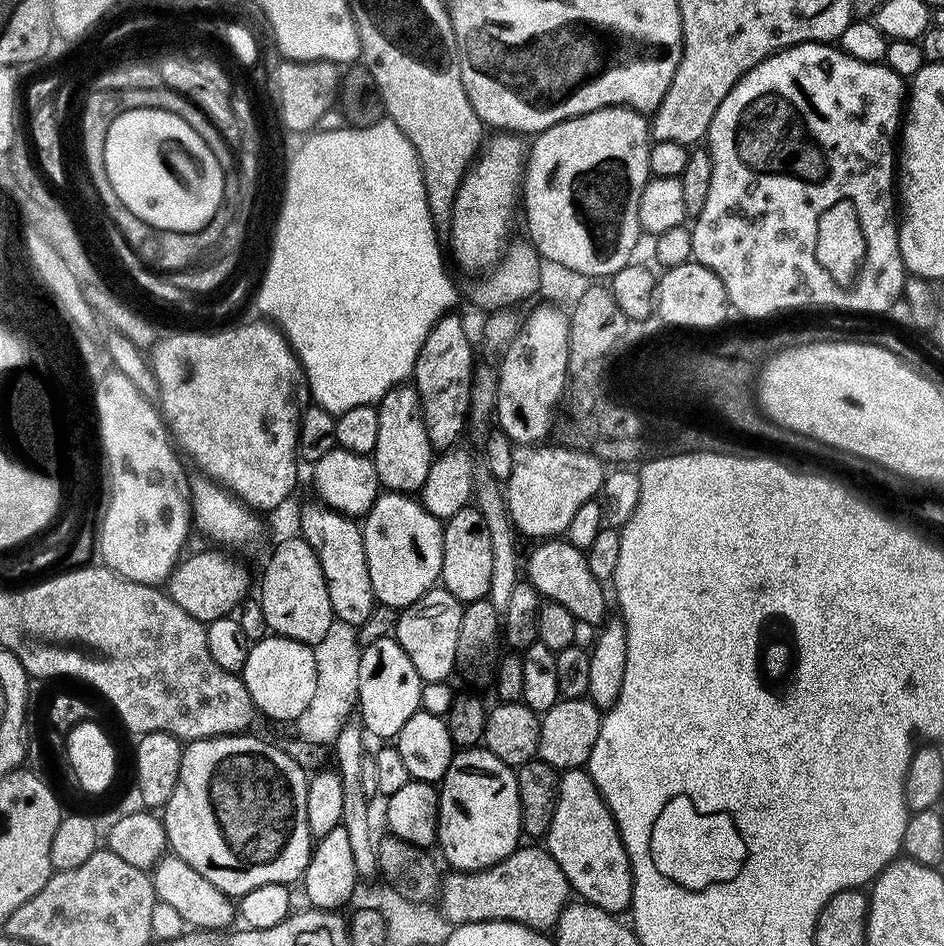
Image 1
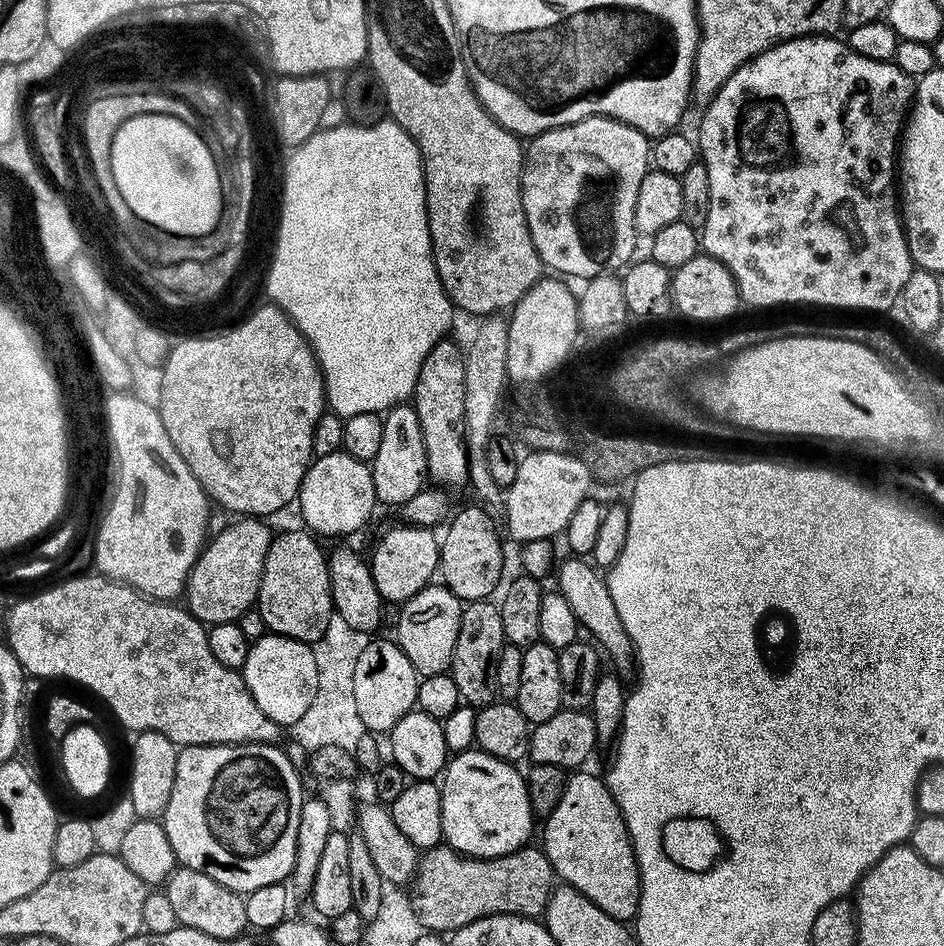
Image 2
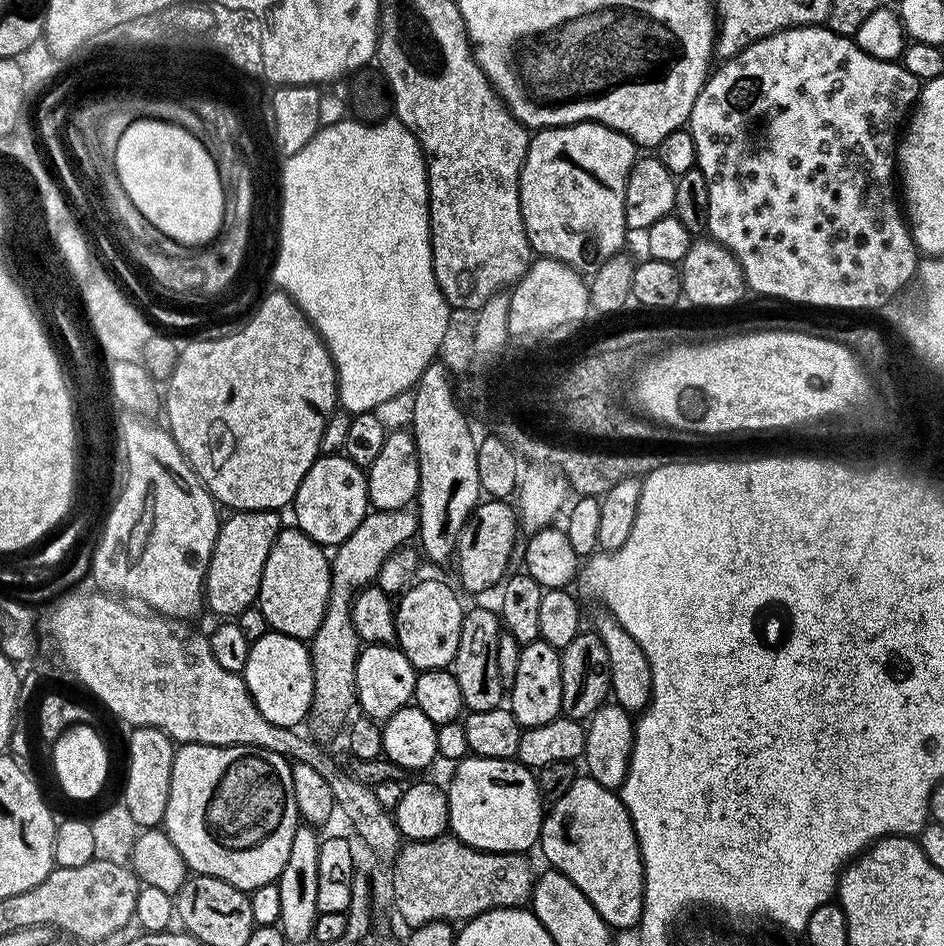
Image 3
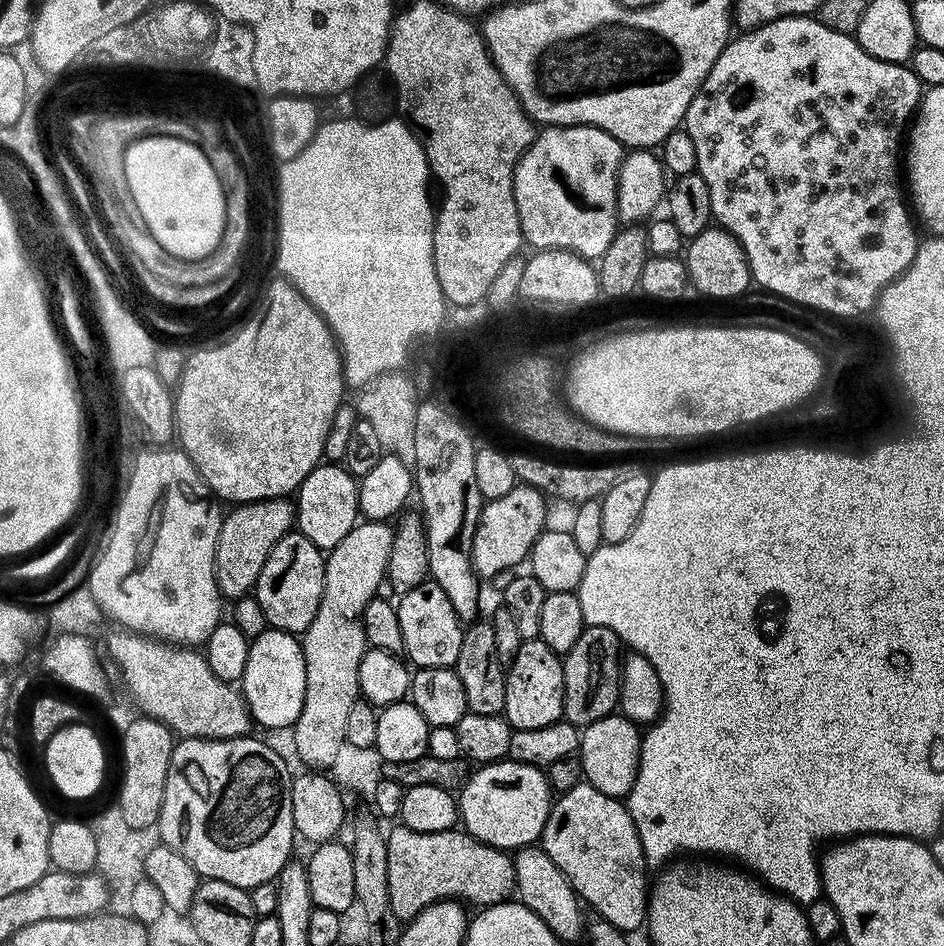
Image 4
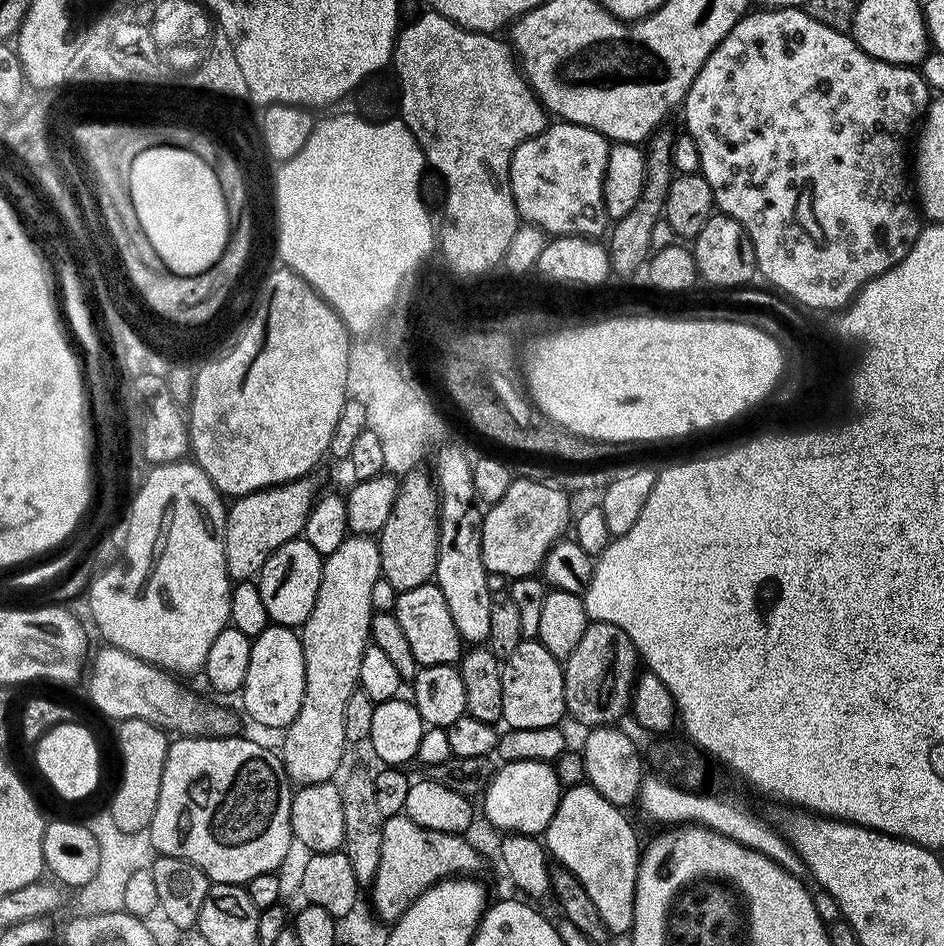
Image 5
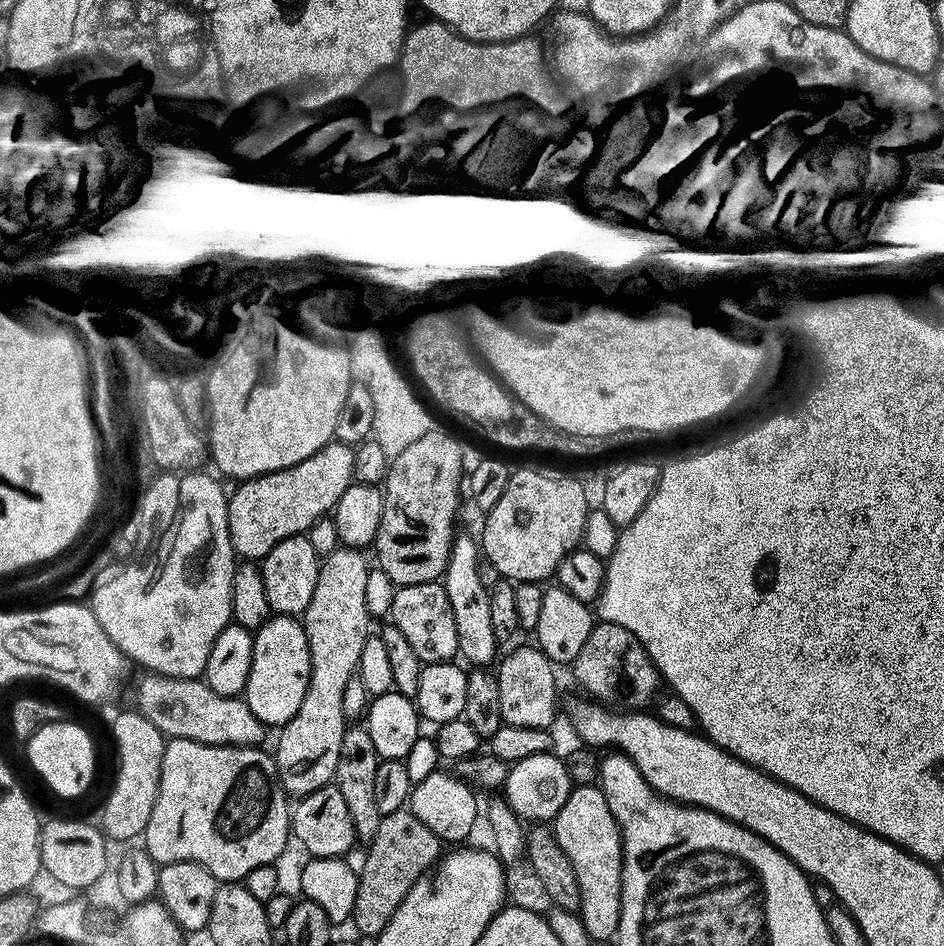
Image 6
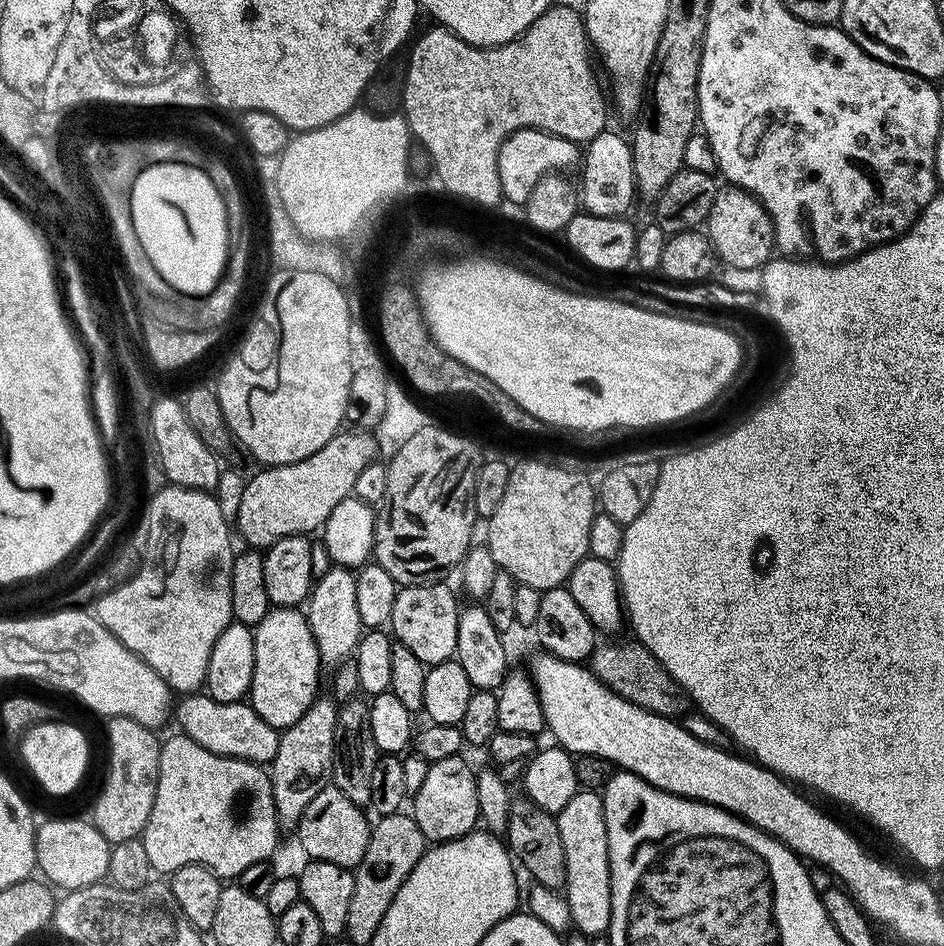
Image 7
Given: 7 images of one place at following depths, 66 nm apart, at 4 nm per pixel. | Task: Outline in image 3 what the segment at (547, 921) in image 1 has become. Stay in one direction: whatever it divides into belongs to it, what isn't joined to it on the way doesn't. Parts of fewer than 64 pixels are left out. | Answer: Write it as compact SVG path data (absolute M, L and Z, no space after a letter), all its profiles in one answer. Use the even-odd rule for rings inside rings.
M451 834L429 840L409 840L401 847L400 855L391 865L390 896L392 900L396 899L397 912L412 930L439 920L467 922L495 908L523 908L531 901L532 888L538 877L536 872L532 873L532 864L528 858L518 852L479 852L477 848L466 846Z

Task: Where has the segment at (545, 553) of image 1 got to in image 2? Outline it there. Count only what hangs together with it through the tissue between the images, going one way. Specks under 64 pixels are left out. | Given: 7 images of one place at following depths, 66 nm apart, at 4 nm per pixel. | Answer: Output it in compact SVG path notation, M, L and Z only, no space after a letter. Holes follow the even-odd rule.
M568 559L572 560L564 560L560 564L555 587L564 595L566 602L570 602L570 610L574 610L574 618L578 618L580 627L585 633L589 632L593 636L589 637L599 645L603 655L613 656L616 659L615 671L620 674L628 671L631 673L634 668L632 639L622 626L622 618L618 618L618 606L614 606L614 598L610 598L607 579L587 559Z

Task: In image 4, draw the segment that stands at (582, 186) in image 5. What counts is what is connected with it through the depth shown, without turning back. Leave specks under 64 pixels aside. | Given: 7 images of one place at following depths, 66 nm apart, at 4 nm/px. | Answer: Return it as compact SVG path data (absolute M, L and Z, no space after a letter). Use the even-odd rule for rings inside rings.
M587 124L571 126L548 126L535 133L531 144L520 152L520 160L512 169L514 202L518 206L521 234L536 250L557 248L575 252L589 262L599 261L606 254L610 242L614 242L618 231L616 219L616 191L618 170L624 160L626 149L601 128L590 128Z

